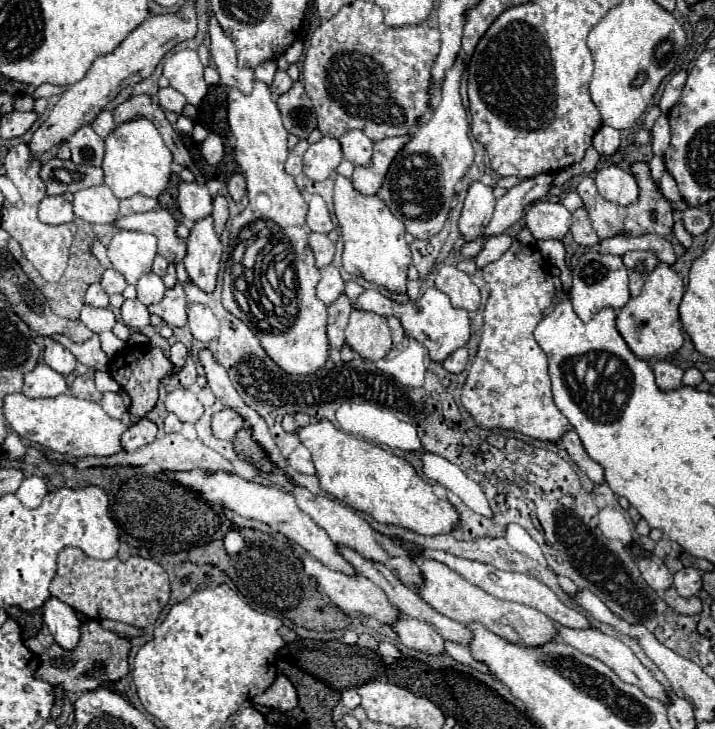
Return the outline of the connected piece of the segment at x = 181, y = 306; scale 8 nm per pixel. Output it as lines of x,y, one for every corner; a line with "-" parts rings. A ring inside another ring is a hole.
178,284
172,290
166,290
162,302
148,308
150,314
158,314
168,326
184,326
186,324
186,296
184,288

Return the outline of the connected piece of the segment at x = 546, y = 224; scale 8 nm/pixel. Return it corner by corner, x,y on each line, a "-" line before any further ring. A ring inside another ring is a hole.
536,202
526,214
526,226
536,240
562,240
570,224
572,214
560,202

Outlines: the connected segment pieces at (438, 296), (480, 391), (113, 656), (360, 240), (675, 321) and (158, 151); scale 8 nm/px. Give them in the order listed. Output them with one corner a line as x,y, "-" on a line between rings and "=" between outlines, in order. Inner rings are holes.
428,288
422,298
416,300
416,308
414,302
406,302
406,304
398,304
388,300
386,296
382,296
376,290
366,290
364,294
360,294
354,302
356,310
366,310
366,312
376,312
382,316
398,316
406,328
406,334
412,336
414,340
418,340
422,346
428,348
430,358
434,362
444,362
454,350
466,346
468,338
470,338
470,318
468,312
462,308
454,308
450,304
450,298
440,292
438,288
=
514,242
500,260
482,268
482,278
490,288
490,296
484,308
478,354
462,388
462,406
480,428
502,428
528,438
558,442
574,428
552,400
548,360
532,336
534,328
544,318
544,310
552,306
556,296
550,266
538,248
=
88,620
82,624
82,638
74,650
62,650
58,644
52,644
42,652
36,678
52,686
62,686
66,692
94,690
102,682
116,682
128,674
128,650
130,642
126,638
104,630
96,620
-
98,664
104,668
98,668
=
334,176
334,212
344,238
342,266
346,272
362,276
378,288
404,294
406,292
406,272
412,264
410,248
404,240
404,224
388,210
388,206
378,196
364,196
352,188
352,182
344,176
=
658,264
656,270
646,278
642,292
630,298
628,304
616,314
616,328
626,340
628,348
634,352
634,356
642,360
664,360
680,350
680,346
684,344
678,316
678,304
682,300
682,294
684,282
680,274
666,264
=
140,116
130,122
122,122
116,130
106,138
106,154
102,162
104,184
114,192
116,198
130,198
134,194
144,194
150,198
158,198
160,192
168,186
172,166
172,152
166,148
156,126

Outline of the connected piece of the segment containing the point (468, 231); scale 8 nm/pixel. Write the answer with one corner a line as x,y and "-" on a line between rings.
482,182
470,184
460,216
460,232
464,240
474,240
484,232
492,218
494,202
496,198
492,194
492,186
486,186

